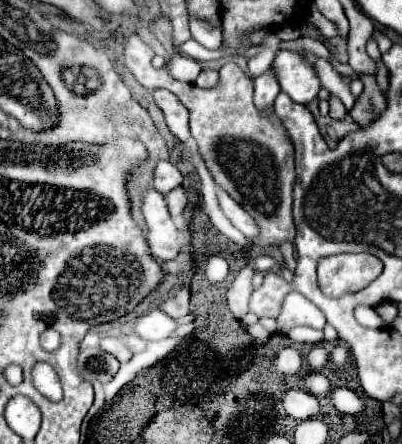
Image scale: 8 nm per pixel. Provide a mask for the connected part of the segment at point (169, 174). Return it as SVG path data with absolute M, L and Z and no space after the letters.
M159 161L155 167L155 183L153 185L155 185L155 191L159 191L161 195L167 195L169 191L183 185L183 175L169 161Z

